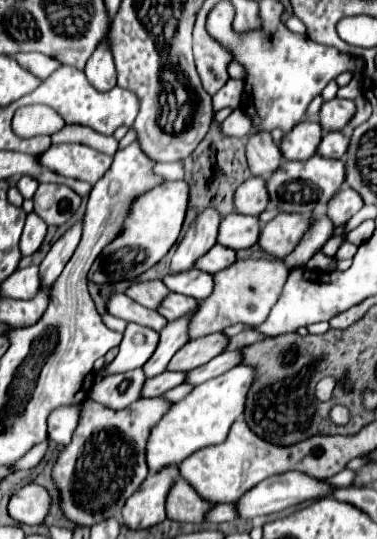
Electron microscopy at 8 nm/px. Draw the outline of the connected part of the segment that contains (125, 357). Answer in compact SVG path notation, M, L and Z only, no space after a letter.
M129 323L125 329L123 343L119 345L119 355L115 357L113 363L107 365L107 369L101 375L97 375L97 381L109 373L121 373L121 371L143 367L143 363L147 363L147 359L153 355L157 343L159 343L157 331L147 329L143 325Z

